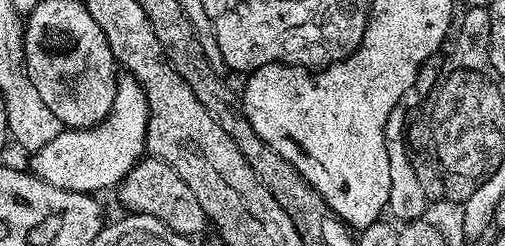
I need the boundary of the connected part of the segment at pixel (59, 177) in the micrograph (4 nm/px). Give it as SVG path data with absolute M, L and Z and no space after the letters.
M132 75L118 76L115 103L108 115L97 125L91 126L90 129L62 128L61 133L55 135L55 139L51 139L51 143L47 143L47 147L43 147L38 153L32 154L31 172L33 176L40 181L51 183L51 187L90 195L100 194L100 189L109 189L112 185L113 188L120 186L122 179L137 166L138 161L142 160L143 157L140 148L138 148L139 150L133 149L133 124L136 121L137 137L143 139L147 135L147 123L149 122L149 108L147 107L145 92Z

